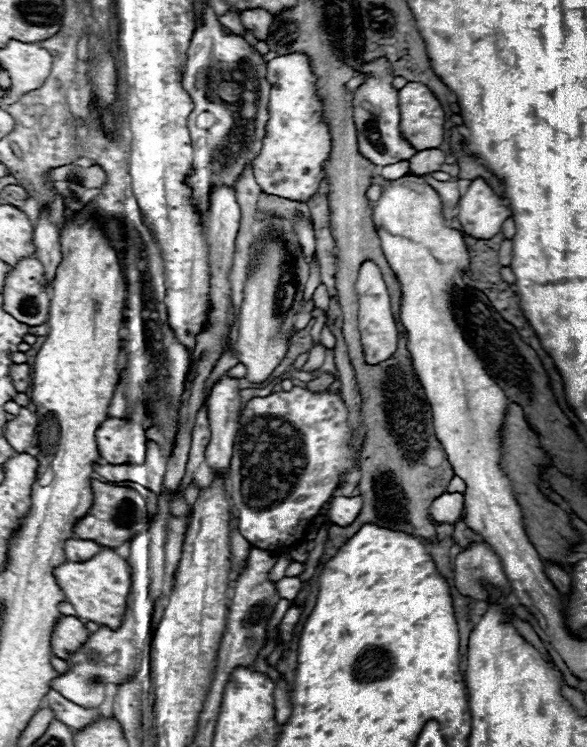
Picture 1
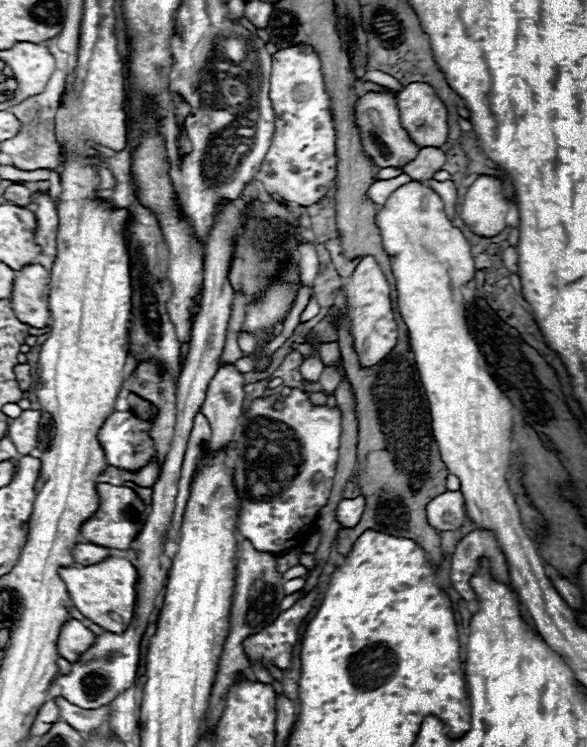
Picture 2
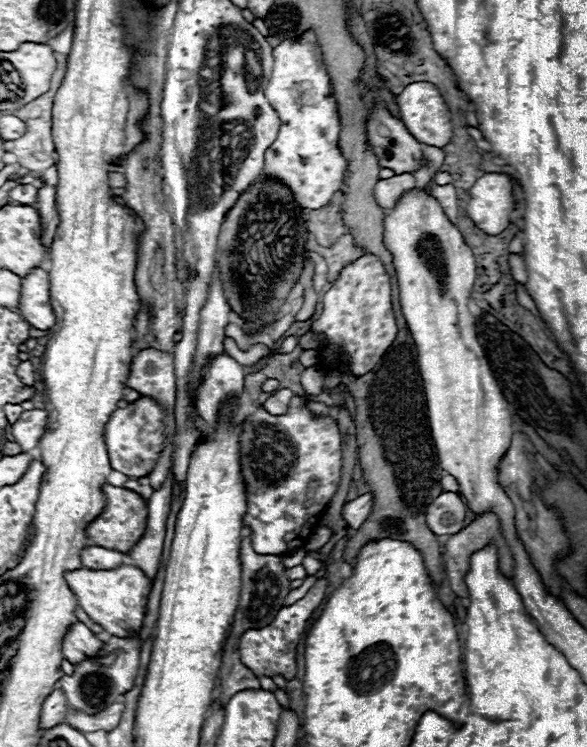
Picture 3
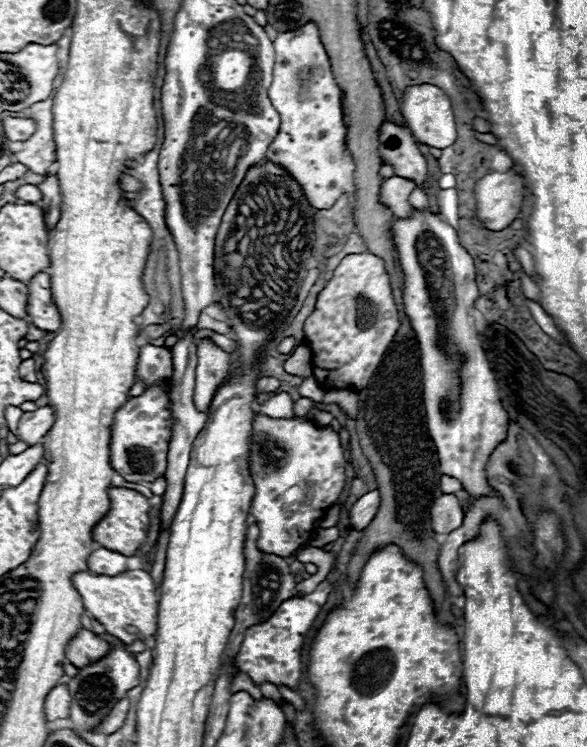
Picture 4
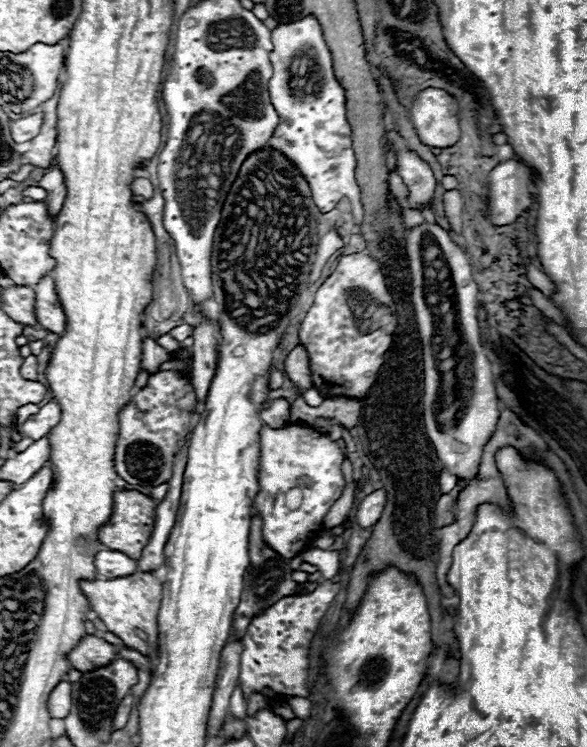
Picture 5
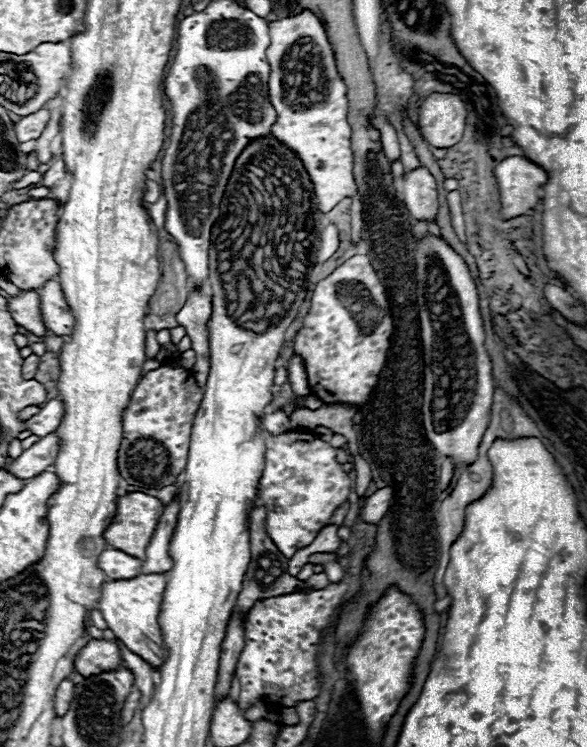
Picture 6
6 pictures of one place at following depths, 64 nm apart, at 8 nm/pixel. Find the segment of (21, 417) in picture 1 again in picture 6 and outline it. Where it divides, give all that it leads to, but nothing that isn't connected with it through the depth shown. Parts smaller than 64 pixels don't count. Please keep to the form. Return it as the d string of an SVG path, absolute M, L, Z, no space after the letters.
M54 398L46 402L40 408L40 412L28 420L26 430L30 430L36 436L46 436L50 432L56 432L58 424L62 422L62 416L64 416L64 404L58 398Z

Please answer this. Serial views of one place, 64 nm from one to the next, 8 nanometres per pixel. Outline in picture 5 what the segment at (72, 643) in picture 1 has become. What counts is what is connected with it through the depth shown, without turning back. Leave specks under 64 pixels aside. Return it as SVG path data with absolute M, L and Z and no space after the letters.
M84 636L76 648L70 650L68 660L72 668L86 672L86 668L98 668L98 664L110 664L114 660L116 648L98 636Z

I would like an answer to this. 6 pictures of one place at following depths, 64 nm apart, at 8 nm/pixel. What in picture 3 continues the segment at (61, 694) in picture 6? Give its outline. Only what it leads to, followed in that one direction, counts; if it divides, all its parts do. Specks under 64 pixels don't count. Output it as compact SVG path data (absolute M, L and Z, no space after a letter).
M54 690L42 704L40 710L40 728L48 730L54 724L60 724L66 714L66 696L62 690Z

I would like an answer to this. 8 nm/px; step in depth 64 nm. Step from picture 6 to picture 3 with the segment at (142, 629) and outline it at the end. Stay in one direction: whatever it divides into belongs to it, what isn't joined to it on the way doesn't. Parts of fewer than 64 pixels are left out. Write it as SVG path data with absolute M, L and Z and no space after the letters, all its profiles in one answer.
M120 564L112 570L90 570L78 568L64 574L66 584L78 598L78 606L108 634L112 636L128 636L126 630L138 630L142 626L148 594L150 594L150 580L140 568Z

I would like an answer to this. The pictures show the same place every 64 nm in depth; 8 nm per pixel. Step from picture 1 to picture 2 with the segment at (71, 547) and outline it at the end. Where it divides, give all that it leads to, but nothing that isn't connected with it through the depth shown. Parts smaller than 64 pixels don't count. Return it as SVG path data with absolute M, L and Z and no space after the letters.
M80 542L72 548L72 558L76 564L96 564L102 556L110 556L110 550L92 542Z

